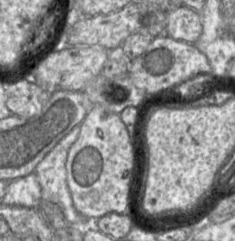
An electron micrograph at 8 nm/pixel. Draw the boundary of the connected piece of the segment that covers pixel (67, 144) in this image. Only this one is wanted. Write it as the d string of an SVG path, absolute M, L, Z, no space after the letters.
M76 125L39 162L34 171L41 187L42 200L57 204L69 225L86 219L74 207L66 171L69 149L77 140L80 130L81 125Z

